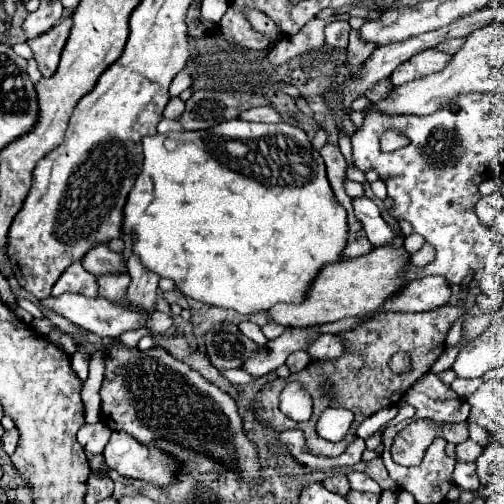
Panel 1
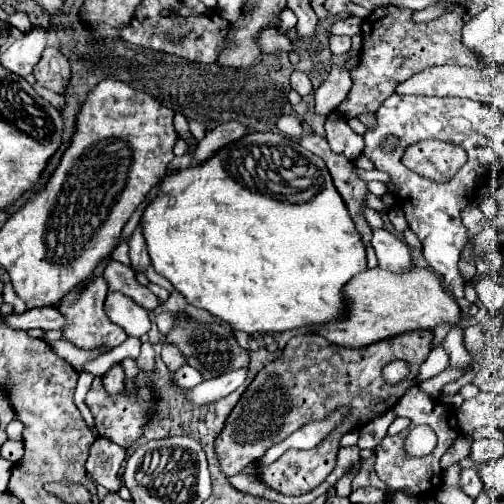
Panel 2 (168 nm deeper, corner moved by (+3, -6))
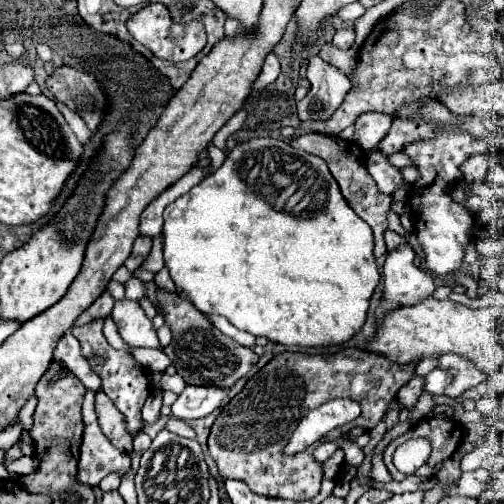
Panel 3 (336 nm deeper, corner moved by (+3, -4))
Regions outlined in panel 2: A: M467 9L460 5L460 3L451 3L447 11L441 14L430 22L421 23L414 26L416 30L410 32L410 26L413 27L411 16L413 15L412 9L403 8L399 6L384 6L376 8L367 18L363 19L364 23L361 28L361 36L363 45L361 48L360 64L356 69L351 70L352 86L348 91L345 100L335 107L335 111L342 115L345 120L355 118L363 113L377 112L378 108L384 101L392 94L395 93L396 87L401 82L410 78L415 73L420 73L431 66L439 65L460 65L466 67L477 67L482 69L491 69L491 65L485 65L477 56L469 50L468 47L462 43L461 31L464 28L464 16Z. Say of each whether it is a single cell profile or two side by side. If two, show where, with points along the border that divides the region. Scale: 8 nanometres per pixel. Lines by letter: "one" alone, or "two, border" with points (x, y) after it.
A: one

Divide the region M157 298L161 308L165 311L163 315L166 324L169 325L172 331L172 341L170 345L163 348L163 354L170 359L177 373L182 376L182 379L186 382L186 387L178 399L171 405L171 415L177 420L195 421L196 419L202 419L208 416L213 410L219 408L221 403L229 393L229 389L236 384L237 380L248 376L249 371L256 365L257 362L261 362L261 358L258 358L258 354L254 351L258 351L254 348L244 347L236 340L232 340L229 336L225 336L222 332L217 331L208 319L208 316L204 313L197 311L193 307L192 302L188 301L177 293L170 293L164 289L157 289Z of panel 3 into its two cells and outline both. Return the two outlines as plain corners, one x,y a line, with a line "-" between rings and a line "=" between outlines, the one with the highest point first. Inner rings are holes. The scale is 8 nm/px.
157,289
157,298
165,311
165,322
172,331
172,341
163,348
163,354
170,359
186,385
230,389
237,380
248,376
257,362
261,362
261,358
254,352
258,350
244,347
217,331
208,316
197,311
183,295
=
187,385
171,405
171,415
186,423
202,419
219,408
228,393
224,388

